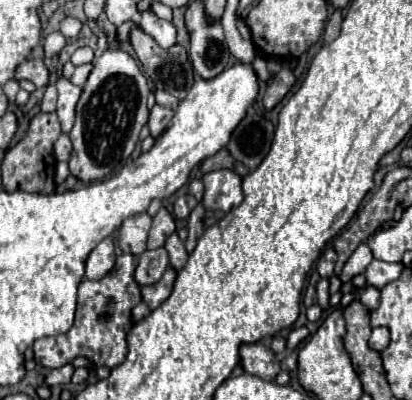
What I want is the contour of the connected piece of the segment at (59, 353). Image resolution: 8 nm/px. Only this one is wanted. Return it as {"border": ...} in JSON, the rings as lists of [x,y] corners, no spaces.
{"border":[[[119,255],[113,271],[99,281],[83,279],[79,285],[79,299],[77,299],[77,313],[73,327],[55,337],[41,337],[33,343],[35,361],[47,369],[63,367],[71,363],[75,357],[87,357],[97,367],[117,367],[127,355],[127,331],[131,329],[131,309],[141,303],[141,287],[135,281],[135,255]]]}

